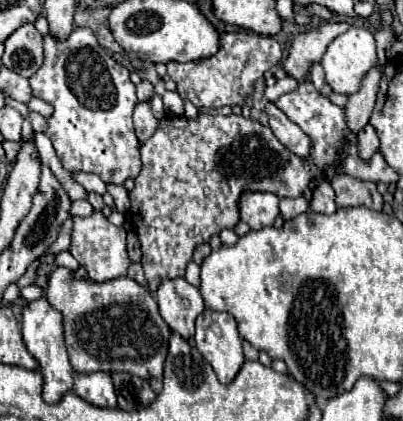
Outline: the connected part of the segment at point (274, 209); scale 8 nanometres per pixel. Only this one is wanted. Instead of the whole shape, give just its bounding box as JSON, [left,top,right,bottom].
[239,193,279,229]

